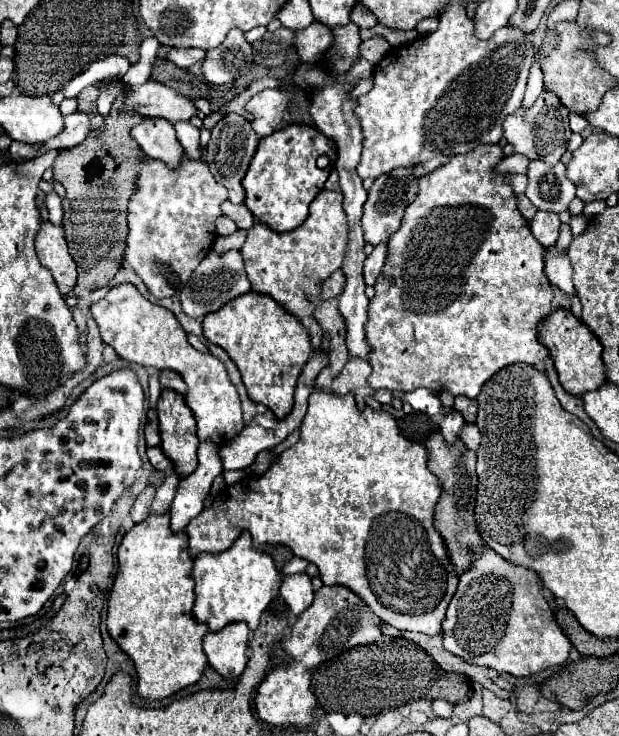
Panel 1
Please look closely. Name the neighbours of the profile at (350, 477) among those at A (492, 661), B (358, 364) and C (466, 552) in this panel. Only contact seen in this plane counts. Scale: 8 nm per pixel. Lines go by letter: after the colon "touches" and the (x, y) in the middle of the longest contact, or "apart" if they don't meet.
A: touches (448, 605)
B: touches (353, 395)
C: touches (432, 511)

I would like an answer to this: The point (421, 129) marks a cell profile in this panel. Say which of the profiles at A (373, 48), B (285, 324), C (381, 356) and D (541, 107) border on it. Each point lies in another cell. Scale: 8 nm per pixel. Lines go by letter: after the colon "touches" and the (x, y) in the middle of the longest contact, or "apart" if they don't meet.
A: touches (384, 57)
B: apart
C: touches (474, 148)
D: touches (506, 117)

